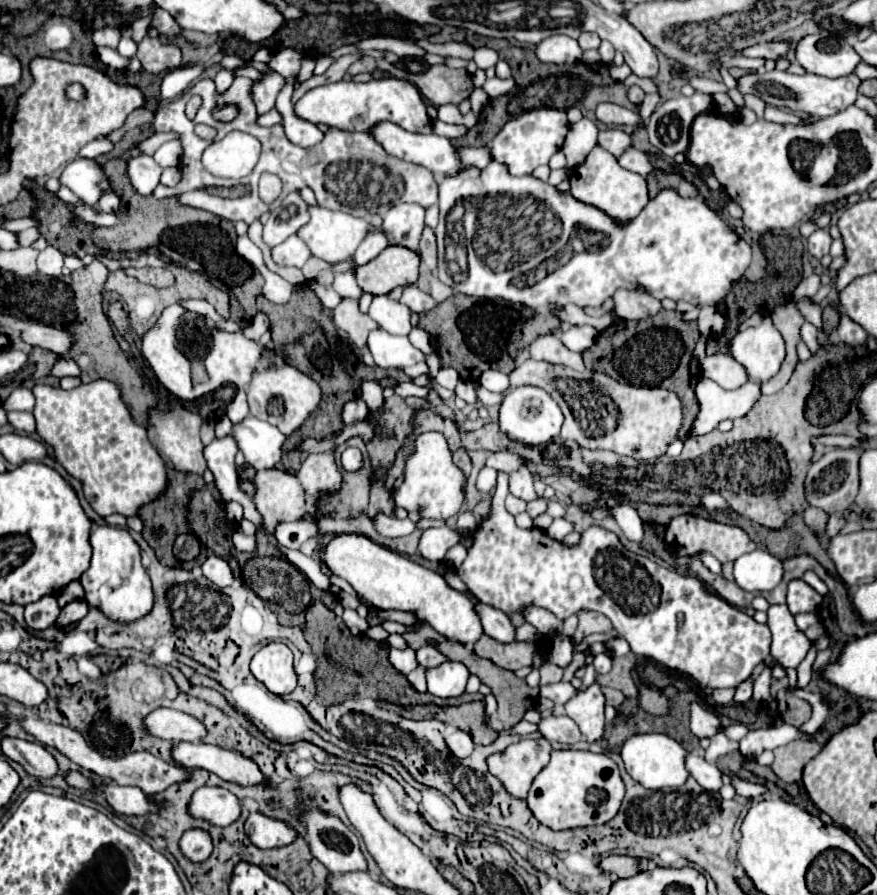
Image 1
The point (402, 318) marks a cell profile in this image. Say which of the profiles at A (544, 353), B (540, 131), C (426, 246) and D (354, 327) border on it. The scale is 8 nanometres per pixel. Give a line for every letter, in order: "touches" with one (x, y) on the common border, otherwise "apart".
A: apart
B: apart
C: apart
D: touches (375, 320)

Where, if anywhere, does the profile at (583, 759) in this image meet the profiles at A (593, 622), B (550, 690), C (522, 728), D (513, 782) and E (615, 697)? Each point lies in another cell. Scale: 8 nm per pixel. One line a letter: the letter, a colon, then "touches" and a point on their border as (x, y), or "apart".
A: apart
B: apart
C: apart
D: touches (535, 777)
E: apart

